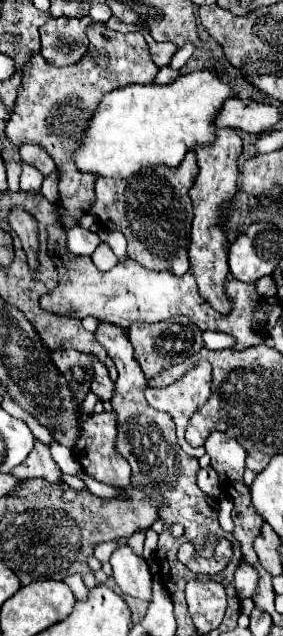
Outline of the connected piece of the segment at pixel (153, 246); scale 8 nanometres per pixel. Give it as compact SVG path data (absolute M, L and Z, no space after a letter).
M188 151L178 167L156 165L138 171L128 179L104 179L96 181L96 203L88 213L96 215L100 225L108 231L120 231L128 239L128 257L148 269L168 269L176 275L184 275L188 265L188 245L192 227L192 201L188 189L198 175L196 153Z

